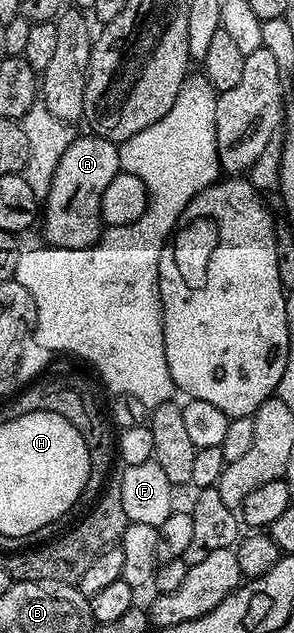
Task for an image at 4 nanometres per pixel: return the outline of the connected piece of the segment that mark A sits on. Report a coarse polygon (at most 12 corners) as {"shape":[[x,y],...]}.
{"shape":[[79,135],[64,150],[40,228],[80,250],[104,231],[100,197],[118,144]]}

